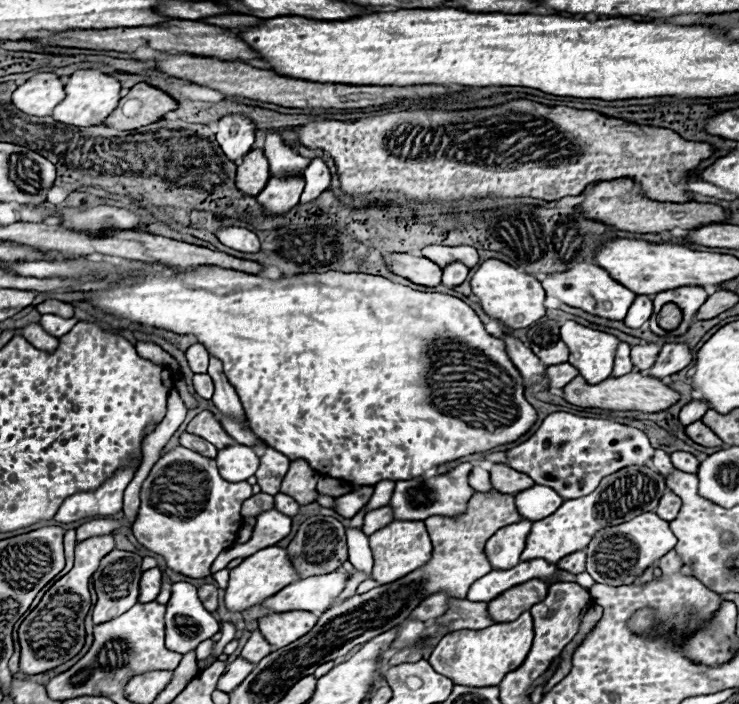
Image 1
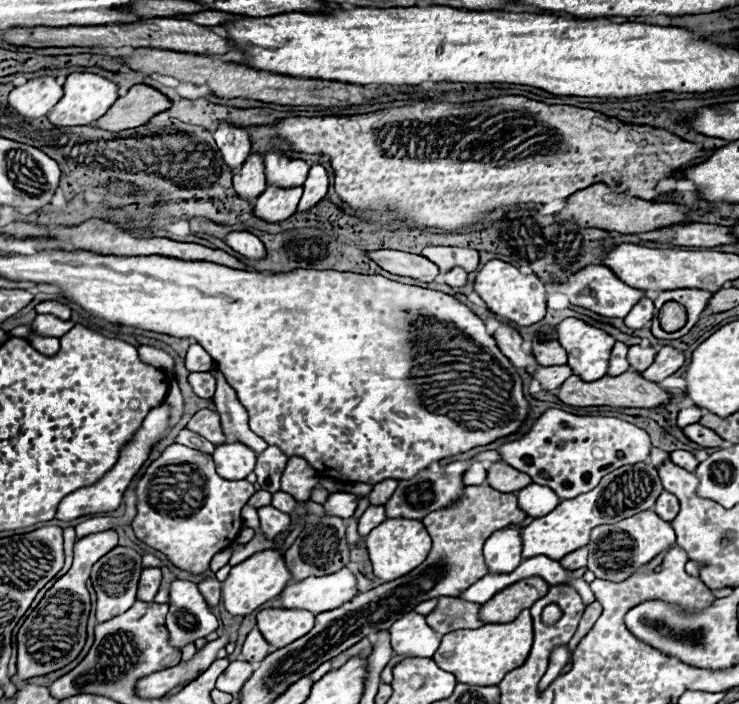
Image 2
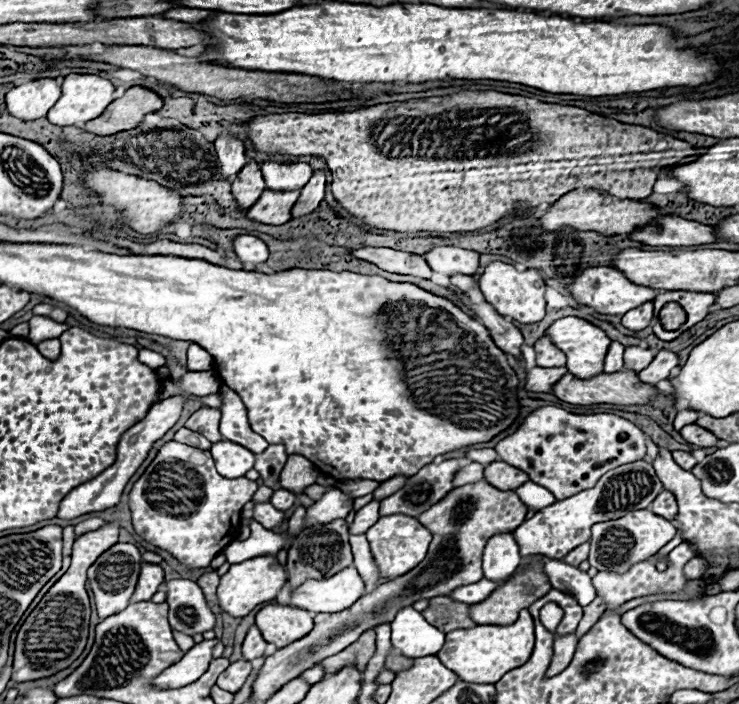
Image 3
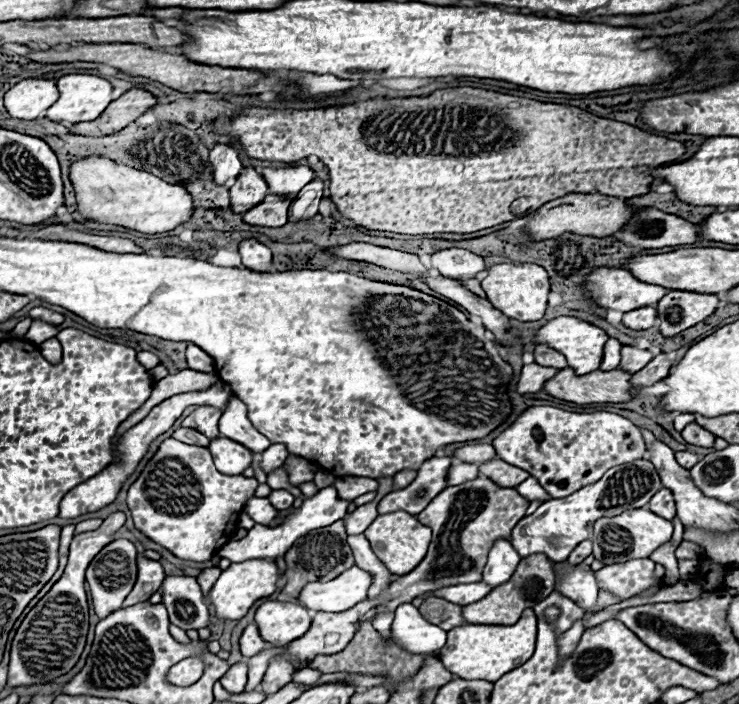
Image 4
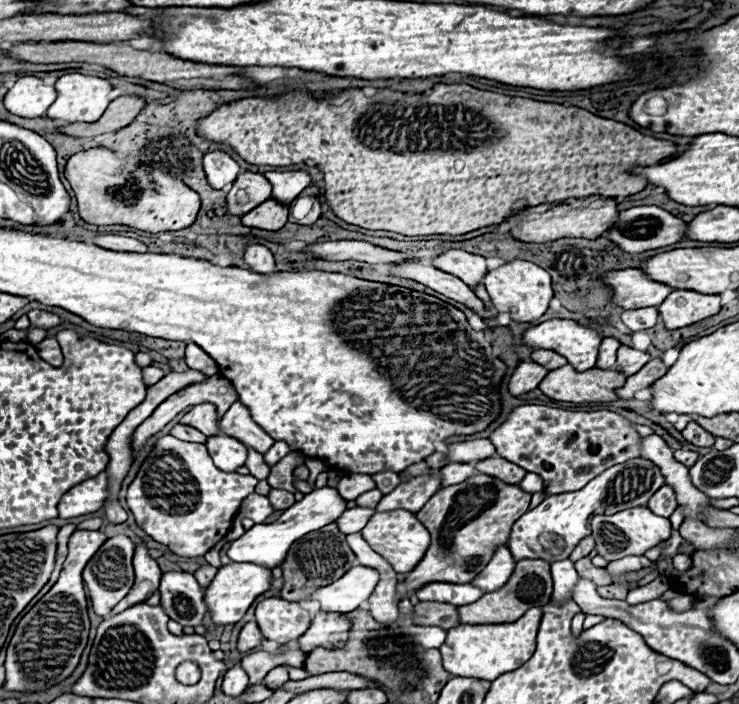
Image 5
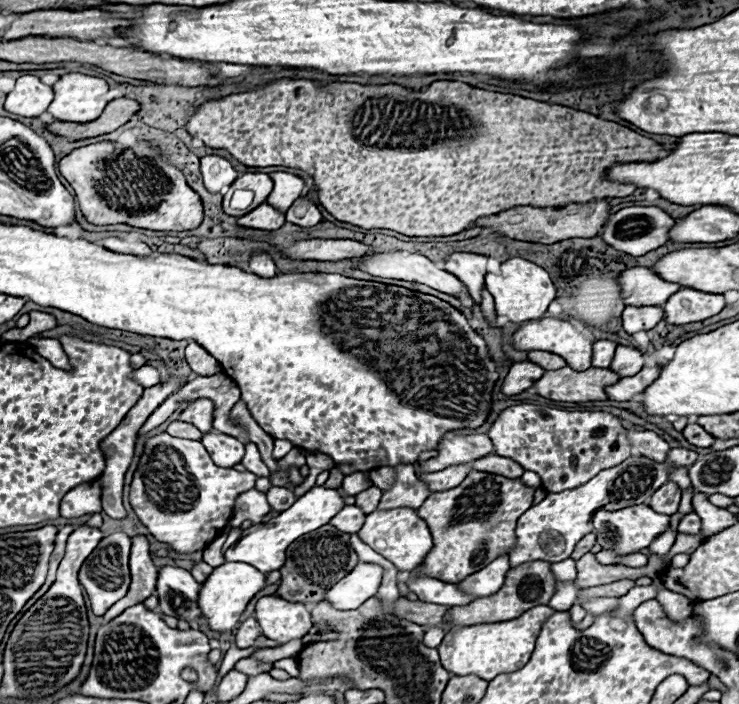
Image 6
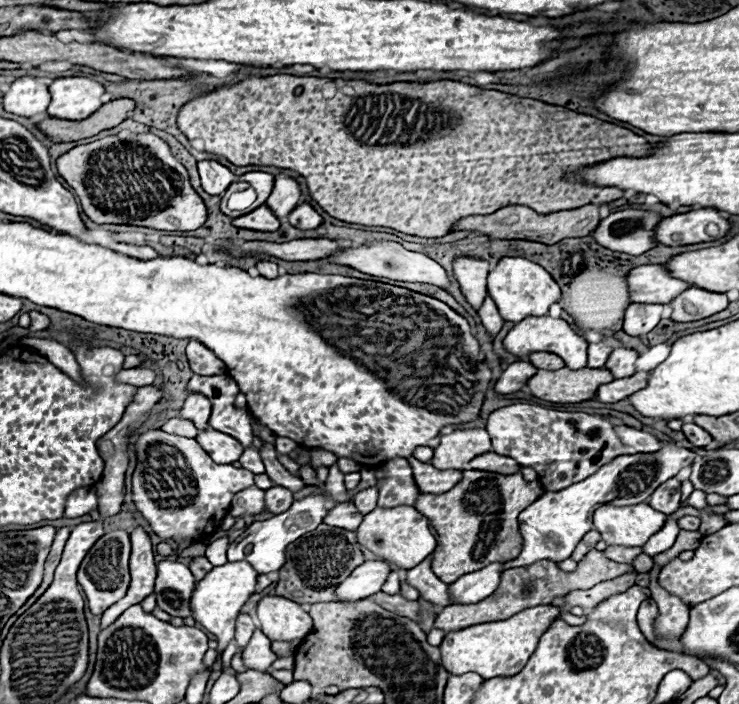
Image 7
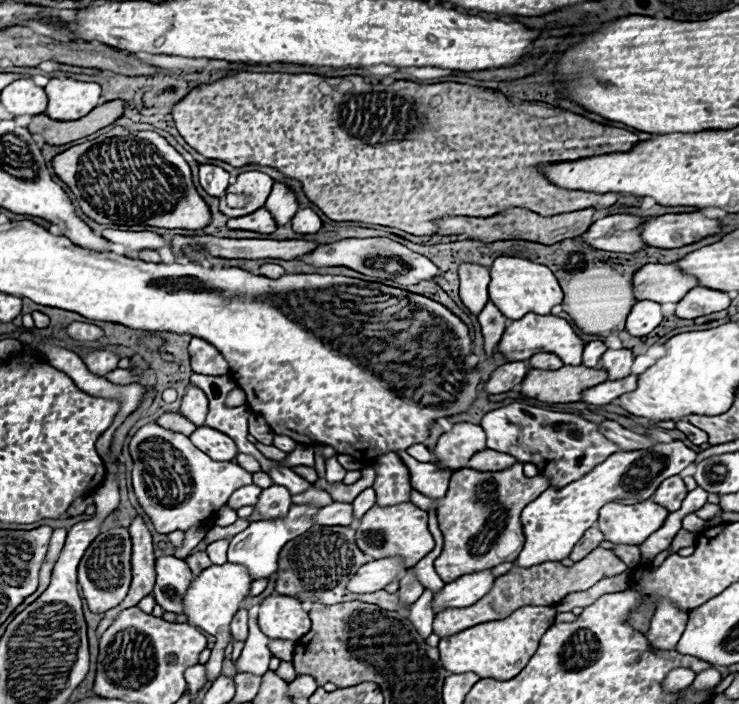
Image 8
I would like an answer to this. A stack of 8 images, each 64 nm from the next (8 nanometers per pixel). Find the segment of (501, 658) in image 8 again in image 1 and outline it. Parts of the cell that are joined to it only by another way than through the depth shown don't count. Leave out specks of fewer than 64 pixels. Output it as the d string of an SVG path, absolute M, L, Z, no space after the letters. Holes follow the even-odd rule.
M524 612L514 622L500 622L482 630L450 632L438 642L428 662L432 664L432 668L436 668L436 672L452 678L454 684L472 684L474 688L480 688L484 684L498 686L508 672L522 666L522 662L530 652L532 638L534 638L532 616L530 612Z

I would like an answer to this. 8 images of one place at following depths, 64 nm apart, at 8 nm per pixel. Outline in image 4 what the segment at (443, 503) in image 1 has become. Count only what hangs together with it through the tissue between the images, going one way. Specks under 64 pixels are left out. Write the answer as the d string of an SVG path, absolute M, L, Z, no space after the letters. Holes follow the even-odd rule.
M432 456L420 470L418 476L412 484L408 484L402 490L394 490L390 494L386 494L380 502L378 502L378 514L388 514L388 512L396 512L396 510L404 510L410 514L420 514L426 506L428 500L432 500L432 496L440 494L448 474L448 468L452 466L452 458L450 456Z

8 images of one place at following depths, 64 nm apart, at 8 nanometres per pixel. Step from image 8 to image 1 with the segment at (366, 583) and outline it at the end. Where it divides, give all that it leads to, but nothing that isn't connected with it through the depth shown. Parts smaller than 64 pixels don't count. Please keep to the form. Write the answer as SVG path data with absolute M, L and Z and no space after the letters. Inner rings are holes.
M330 572L322 576L310 576L304 580L296 580L282 588L276 596L270 596L262 602L268 612L290 612L290 610L308 610L314 614L322 614L332 608L346 588L348 574L346 572Z

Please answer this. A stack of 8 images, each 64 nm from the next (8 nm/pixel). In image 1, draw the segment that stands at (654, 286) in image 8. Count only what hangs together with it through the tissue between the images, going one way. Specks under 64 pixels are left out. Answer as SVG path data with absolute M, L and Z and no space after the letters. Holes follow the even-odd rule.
M590 262L576 264L576 268L570 268L568 272L562 272L562 274L550 274L542 284L548 296L558 296L568 306L582 308L594 316L602 316L608 320L622 320L636 298L636 292L628 290L626 286L610 278L610 274L598 264L590 264Z

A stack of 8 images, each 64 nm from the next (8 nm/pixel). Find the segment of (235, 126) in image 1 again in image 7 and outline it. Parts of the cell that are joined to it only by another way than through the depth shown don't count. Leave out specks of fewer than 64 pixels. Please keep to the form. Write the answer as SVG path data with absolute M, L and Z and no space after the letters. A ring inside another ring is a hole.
M214 160L198 162L198 172L200 172L202 188L212 196L222 196L234 178L234 174L226 166L222 166Z

